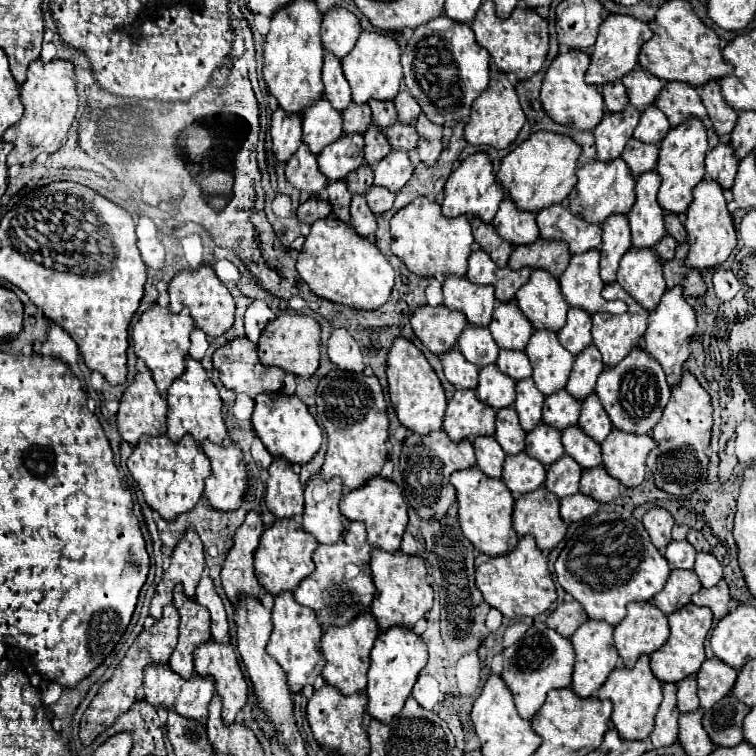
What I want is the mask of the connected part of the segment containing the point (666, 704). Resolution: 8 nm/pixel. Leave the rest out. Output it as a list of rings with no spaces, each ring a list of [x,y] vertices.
[[[663,683],[663,703],[659,707],[659,713],[655,717],[655,729],[651,733],[653,747],[671,745],[677,741],[677,685],[675,683]]]

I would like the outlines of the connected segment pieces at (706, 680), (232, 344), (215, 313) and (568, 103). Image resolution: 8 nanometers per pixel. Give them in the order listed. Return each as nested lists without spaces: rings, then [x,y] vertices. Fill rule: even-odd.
[[[707,659],[697,673],[701,707],[711,709],[719,699],[731,693],[735,681],[737,681],[737,669],[725,665],[719,659]]]
[[[237,337],[213,353],[213,367],[219,371],[219,379],[225,387],[233,389],[235,393],[247,393],[255,397],[259,393],[275,393],[283,385],[285,371],[277,367],[267,367],[257,357],[257,345],[253,345],[247,337]]]
[[[203,263],[199,269],[183,269],[179,271],[173,281],[169,283],[169,307],[173,313],[179,313],[181,307],[191,309],[191,317],[199,329],[203,329],[211,337],[223,335],[231,325],[233,325],[233,315],[235,315],[235,303],[229,293],[229,289],[219,281],[215,275],[213,265]]]
[[[569,49],[567,53],[559,53],[551,67],[545,71],[543,77],[543,87],[541,87],[541,105],[543,109],[559,123],[573,123],[577,129],[591,131],[599,125],[605,105],[603,105],[603,95],[599,93],[597,85],[585,83],[583,75],[589,67],[589,53],[581,49]]]

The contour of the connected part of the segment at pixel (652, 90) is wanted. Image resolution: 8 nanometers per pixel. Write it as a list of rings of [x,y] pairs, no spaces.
[[[637,65],[637,69],[633,69],[633,73],[625,75],[621,81],[627,87],[629,103],[633,107],[637,107],[639,111],[643,111],[645,107],[653,105],[655,99],[657,99],[657,95],[659,95],[659,91],[665,85],[663,79],[655,77],[647,69],[641,69],[641,65]]]

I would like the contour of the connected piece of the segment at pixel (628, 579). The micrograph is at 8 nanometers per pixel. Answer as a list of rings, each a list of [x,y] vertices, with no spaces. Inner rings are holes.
[[[595,513],[587,517],[585,521],[579,523],[575,529],[573,537],[565,543],[557,563],[555,563],[555,573],[559,585],[573,597],[577,599],[587,615],[591,619],[601,619],[611,625],[617,625],[627,611],[627,603],[631,601],[649,601],[653,599],[665,585],[671,567],[667,559],[659,553],[659,549],[651,543],[643,523],[631,515],[621,515],[621,513]]]

